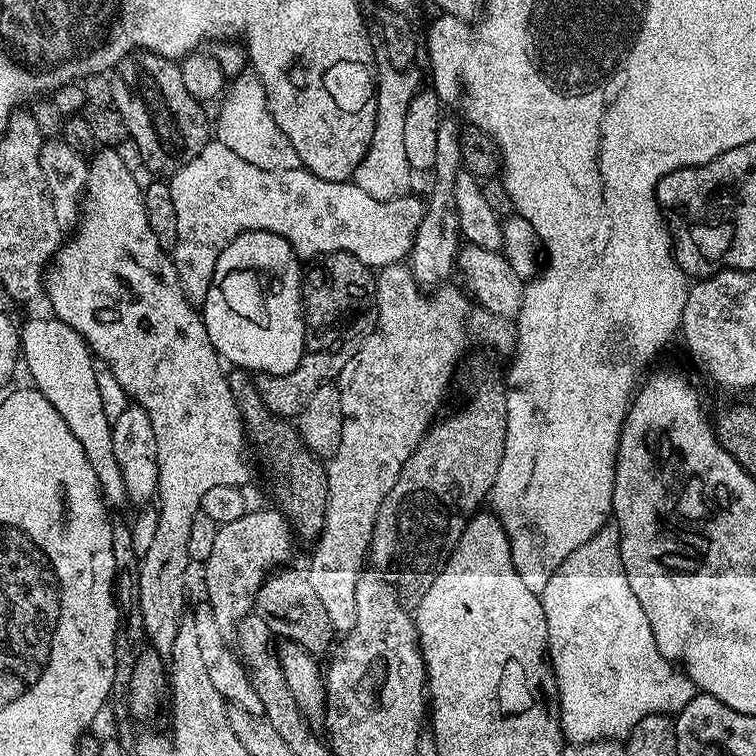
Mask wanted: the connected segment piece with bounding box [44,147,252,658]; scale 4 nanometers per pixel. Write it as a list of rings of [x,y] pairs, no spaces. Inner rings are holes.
[[[101,147],[91,157],[86,199],[83,201],[82,207],[83,215],[80,216],[79,223],[76,224],[74,231],[71,233],[73,235],[72,241],[69,244],[68,241],[61,243],[60,250],[56,253],[52,263],[47,265],[44,292],[46,293],[46,300],[48,296],[49,302],[52,303],[51,315],[55,319],[66,322],[66,326],[78,330],[78,334],[82,334],[82,338],[92,349],[93,357],[103,367],[110,369],[114,378],[118,378],[118,386],[122,386],[122,390],[128,395],[129,401],[140,404],[142,410],[146,410],[146,414],[150,414],[150,426],[154,426],[154,434],[158,438],[158,486],[156,487],[158,528],[150,547],[147,548],[144,556],[139,557],[139,597],[142,604],[142,619],[145,622],[147,643],[155,648],[161,656],[168,658],[172,655],[174,638],[178,638],[180,619],[186,614],[186,608],[184,608],[184,575],[190,568],[187,546],[190,539],[190,526],[194,525],[194,518],[200,512],[202,494],[207,494],[214,486],[247,485],[247,480],[252,476],[252,468],[248,465],[247,454],[244,453],[244,444],[246,448],[244,423],[240,421],[240,411],[234,402],[234,394],[228,385],[228,377],[225,365],[222,363],[222,357],[210,342],[210,334],[206,334],[203,315],[184,297],[182,282],[178,278],[178,270],[172,263],[171,255],[164,252],[162,246],[158,246],[158,238],[154,238],[154,230],[150,230],[150,221],[146,218],[142,184],[136,181],[135,174],[128,169],[127,162],[118,153],[119,151],[116,148]]]

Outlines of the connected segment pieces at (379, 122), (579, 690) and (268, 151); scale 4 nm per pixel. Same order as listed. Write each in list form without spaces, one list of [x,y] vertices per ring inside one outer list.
[[[384,90],[376,94],[376,125],[370,138],[370,146],[362,158],[362,162],[352,173],[351,183],[357,184],[370,198],[379,200],[397,200],[400,196],[409,195],[413,191],[412,176],[414,169],[410,166],[410,158],[406,158],[406,114],[408,100],[391,100]]]
[[[615,523],[605,524],[598,530],[598,534],[594,534],[594,538],[590,538],[582,546],[578,546],[578,550],[571,552],[562,562],[562,566],[558,566],[558,570],[554,572],[550,582],[546,584],[546,590],[542,590],[538,595],[542,602],[542,610],[546,610],[548,659],[552,662],[556,685],[560,691],[560,721],[565,741],[568,744],[589,744],[595,740],[623,741],[634,730],[634,726],[638,726],[638,722],[642,722],[642,718],[659,712],[669,714],[680,712],[686,706],[686,702],[690,702],[698,695],[698,689],[691,678],[684,675],[683,671],[672,661],[667,660],[662,654],[662,650],[658,650],[658,642],[654,642],[654,630],[650,630],[650,621],[646,619],[638,597],[635,596],[634,590],[630,590],[630,582],[626,579],[626,570],[622,566],[620,557],[620,529],[616,527]]]
[[[249,74],[238,77],[234,82],[232,80],[219,104],[220,113],[214,116],[215,139],[234,150],[238,158],[250,162],[250,166],[258,166],[271,172],[285,172],[301,167],[298,150],[294,150],[286,134],[282,134],[278,122],[274,122],[274,114],[268,105],[268,95],[259,76]]]

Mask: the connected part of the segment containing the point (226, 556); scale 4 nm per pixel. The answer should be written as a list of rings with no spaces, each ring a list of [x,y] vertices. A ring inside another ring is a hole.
[[[272,508],[265,512],[250,510],[238,518],[238,522],[219,525],[214,550],[211,551],[209,560],[202,564],[202,570],[204,588],[208,591],[206,602],[221,622],[236,620],[244,615],[247,617],[248,608],[250,612],[269,573],[277,566],[287,565],[291,561],[288,559],[292,556],[294,529],[283,512]]]

